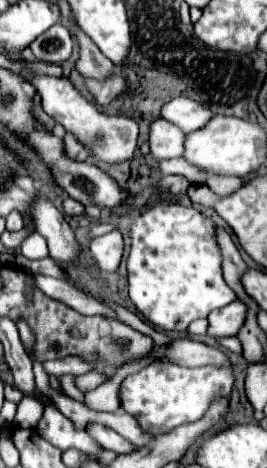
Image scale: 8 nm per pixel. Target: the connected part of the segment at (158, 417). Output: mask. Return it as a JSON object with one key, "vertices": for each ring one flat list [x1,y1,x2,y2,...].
{"vertices":[[152,361,134,375,128,375,120,389,122,409,132,413,148,433,166,433,184,423,194,423,214,403,214,399,230,399,234,389,234,369,230,365,180,367,170,361]]}

